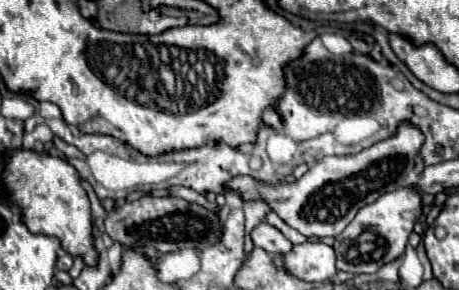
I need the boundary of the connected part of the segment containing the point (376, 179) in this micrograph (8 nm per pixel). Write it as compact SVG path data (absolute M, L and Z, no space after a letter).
M405 122L397 128L397 134L349 156L325 156L311 166L295 182L267 184L251 176L235 176L225 188L239 194L243 200L263 200L269 208L283 218L291 228L303 236L339 236L343 228L353 220L359 208L373 204L379 196L405 188L413 170L413 160L423 144L423 134L413 124Z

